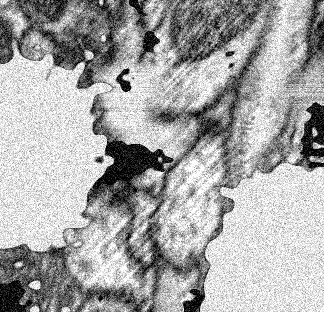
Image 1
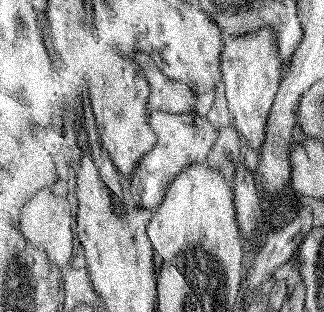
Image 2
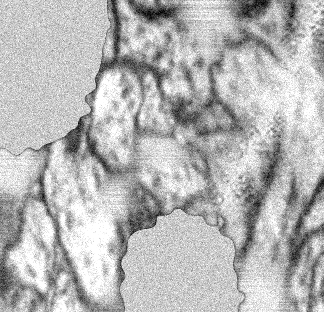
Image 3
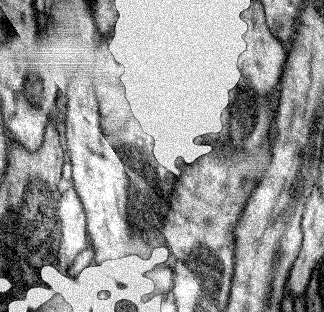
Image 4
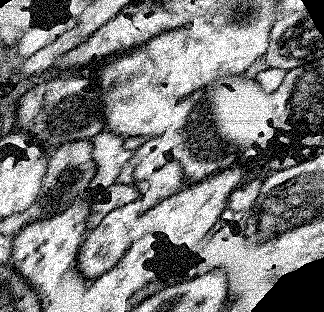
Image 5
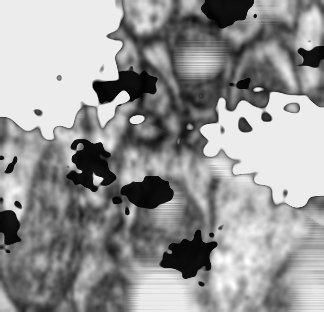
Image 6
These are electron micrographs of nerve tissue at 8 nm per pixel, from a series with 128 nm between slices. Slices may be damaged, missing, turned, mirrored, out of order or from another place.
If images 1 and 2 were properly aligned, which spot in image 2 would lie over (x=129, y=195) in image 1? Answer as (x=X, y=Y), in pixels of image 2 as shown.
(x=182, y=101)

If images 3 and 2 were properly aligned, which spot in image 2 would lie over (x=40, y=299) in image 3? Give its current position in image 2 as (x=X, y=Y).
(x=58, y=285)

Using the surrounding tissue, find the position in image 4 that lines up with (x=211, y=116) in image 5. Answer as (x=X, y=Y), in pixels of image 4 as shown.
(x=149, y=189)

